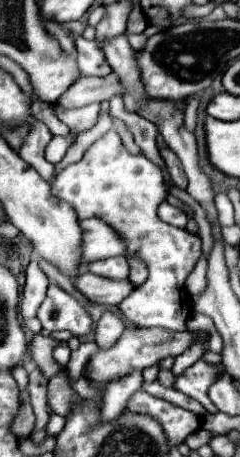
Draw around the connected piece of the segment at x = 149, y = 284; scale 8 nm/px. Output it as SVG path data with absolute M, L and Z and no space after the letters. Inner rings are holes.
M111 129L97 139L81 161L67 165L55 179L53 195L67 201L79 219L99 217L109 223L127 243L127 255L141 255L149 267L149 277L139 285L119 309L137 327L163 327L181 331L181 319L189 319L191 301L185 293L185 279L201 255L201 239L185 229L171 227L157 217L157 207L167 197L161 169L143 155L131 155L121 137Z

